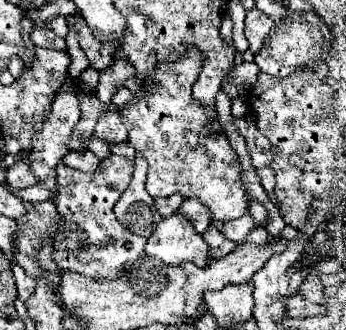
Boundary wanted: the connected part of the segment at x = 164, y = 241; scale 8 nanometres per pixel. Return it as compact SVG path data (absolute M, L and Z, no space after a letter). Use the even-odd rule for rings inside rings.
M173 213L163 219L157 231L149 237L145 253L159 257L169 265L191 261L199 267L207 267L215 259L205 239L195 231L193 223L183 213Z

